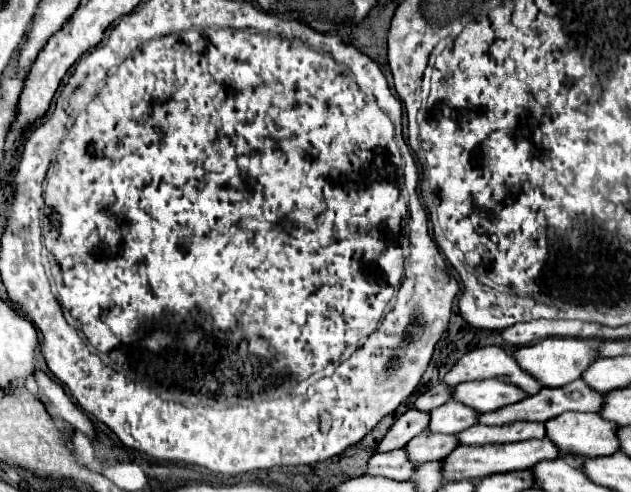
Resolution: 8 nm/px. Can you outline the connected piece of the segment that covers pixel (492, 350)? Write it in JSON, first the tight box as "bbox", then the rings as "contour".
{"bbox":[445,346,543,394],"contour":[[[485,346],[465,354],[445,376],[445,382],[457,386],[461,382],[487,378],[497,378],[515,384],[527,394],[537,394],[543,388],[543,384],[537,378],[519,368],[517,360],[513,358],[513,352],[507,352],[501,346]]]}

